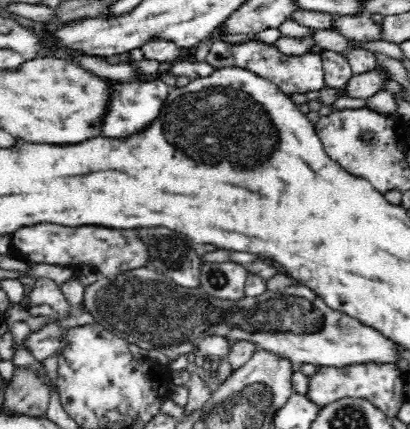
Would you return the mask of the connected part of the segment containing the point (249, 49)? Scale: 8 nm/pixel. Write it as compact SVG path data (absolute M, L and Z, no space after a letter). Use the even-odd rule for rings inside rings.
M251 38L250 41L231 44L224 41L215 41L211 44L206 56L207 64L213 68L245 68L261 78L270 80L284 94L313 92L324 87L324 70L319 52L303 54L303 56L289 56L283 54L273 43L265 43Z

